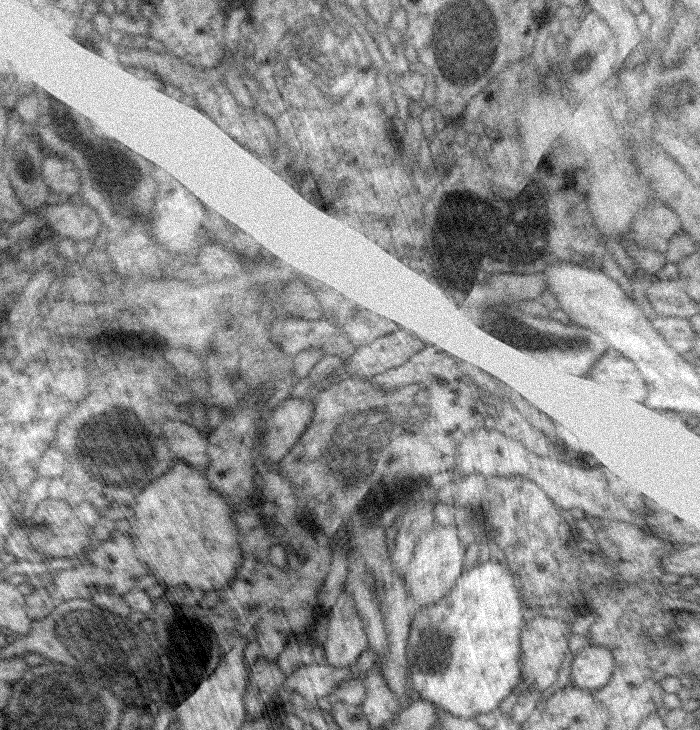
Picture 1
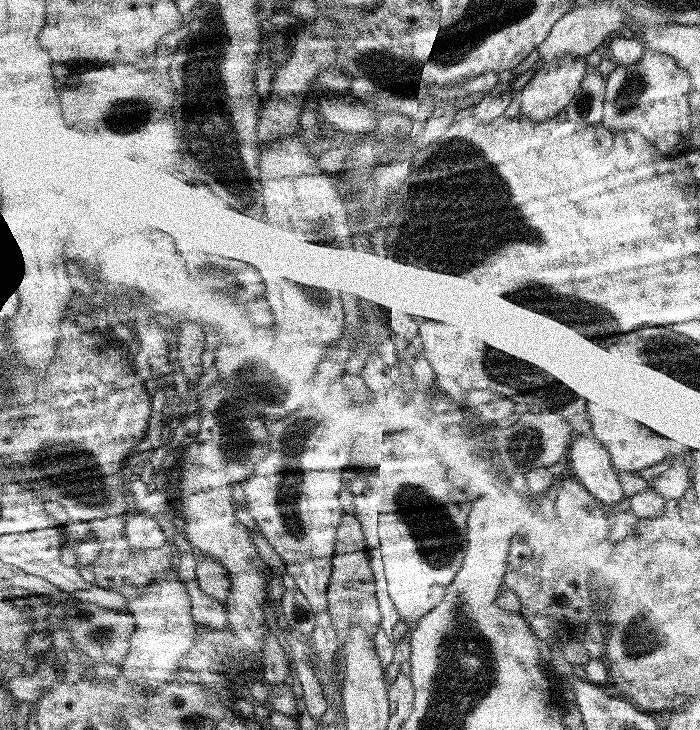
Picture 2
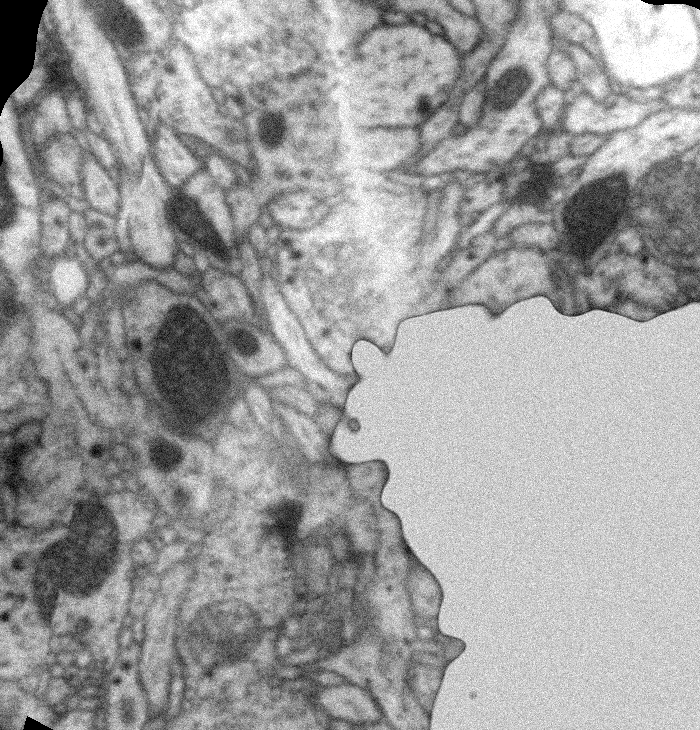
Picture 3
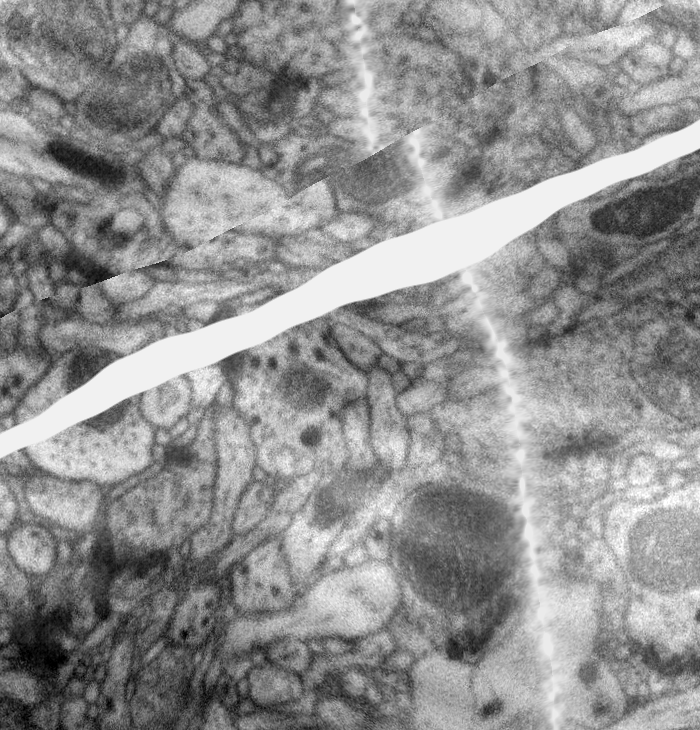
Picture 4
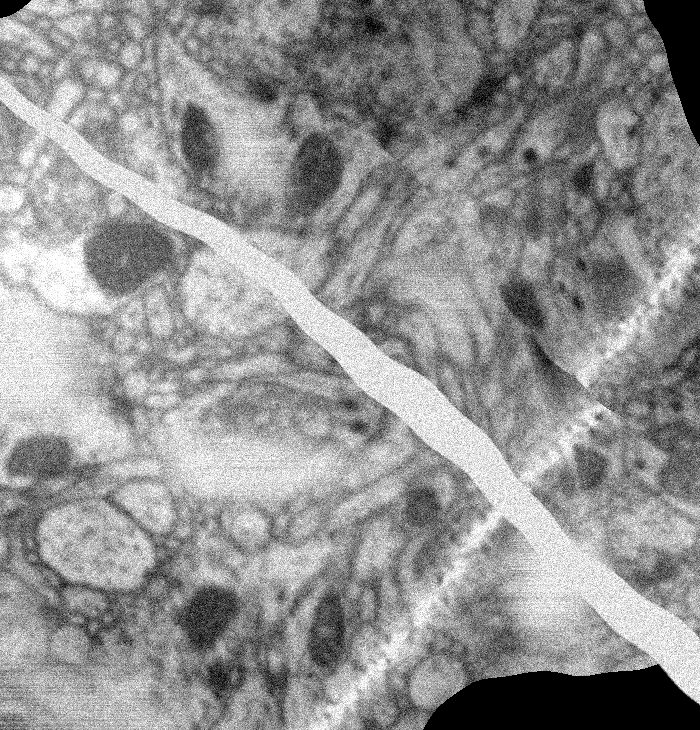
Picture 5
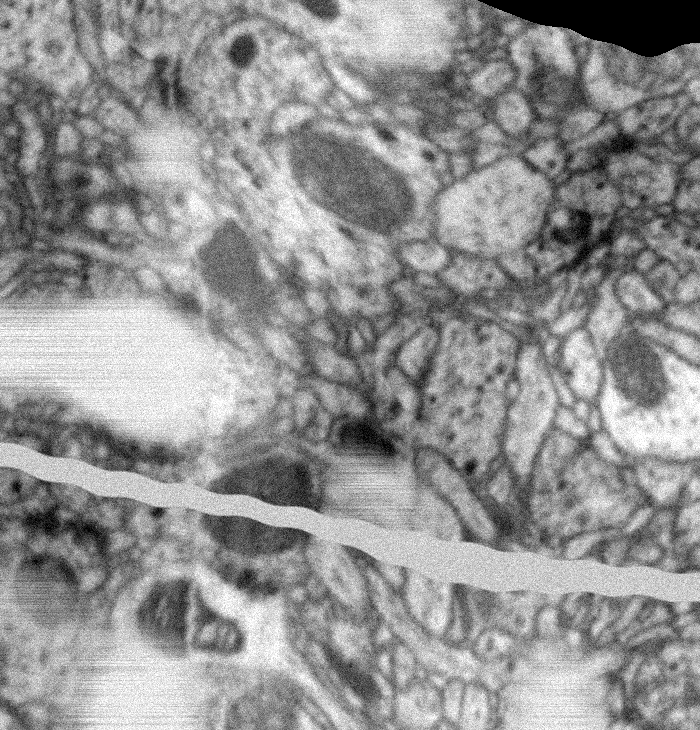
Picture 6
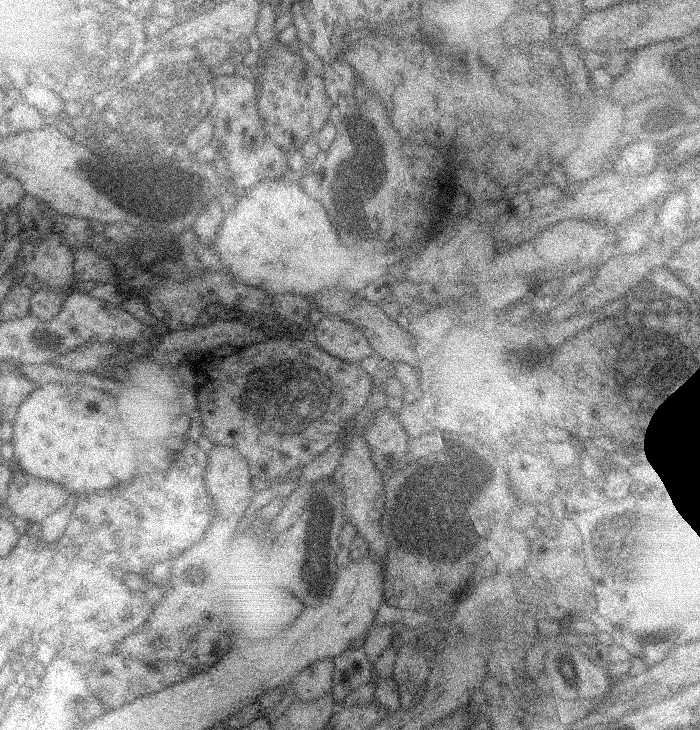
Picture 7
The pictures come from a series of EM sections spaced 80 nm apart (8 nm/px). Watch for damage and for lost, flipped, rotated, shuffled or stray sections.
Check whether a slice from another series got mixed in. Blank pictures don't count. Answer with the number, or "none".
2

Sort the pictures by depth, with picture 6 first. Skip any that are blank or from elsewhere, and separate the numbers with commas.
6, 4, 1, 7, 3, 5

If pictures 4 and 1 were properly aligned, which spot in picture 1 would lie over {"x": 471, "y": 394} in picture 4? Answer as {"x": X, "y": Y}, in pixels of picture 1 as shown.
{"x": 319, "y": 303}

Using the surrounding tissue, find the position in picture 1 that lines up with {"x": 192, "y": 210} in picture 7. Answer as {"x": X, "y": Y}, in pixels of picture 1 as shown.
{"x": 189, "y": 602}

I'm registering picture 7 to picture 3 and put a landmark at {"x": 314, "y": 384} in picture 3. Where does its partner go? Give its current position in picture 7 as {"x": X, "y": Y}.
{"x": 392, "y": 397}

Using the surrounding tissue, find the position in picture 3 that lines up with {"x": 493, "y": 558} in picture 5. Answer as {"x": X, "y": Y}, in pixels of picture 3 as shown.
{"x": 148, "y": 346}

